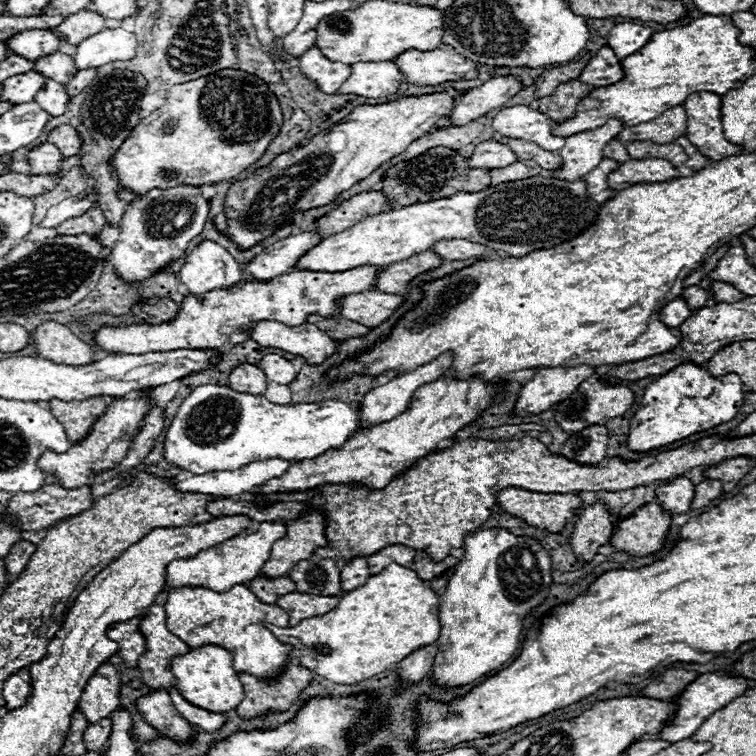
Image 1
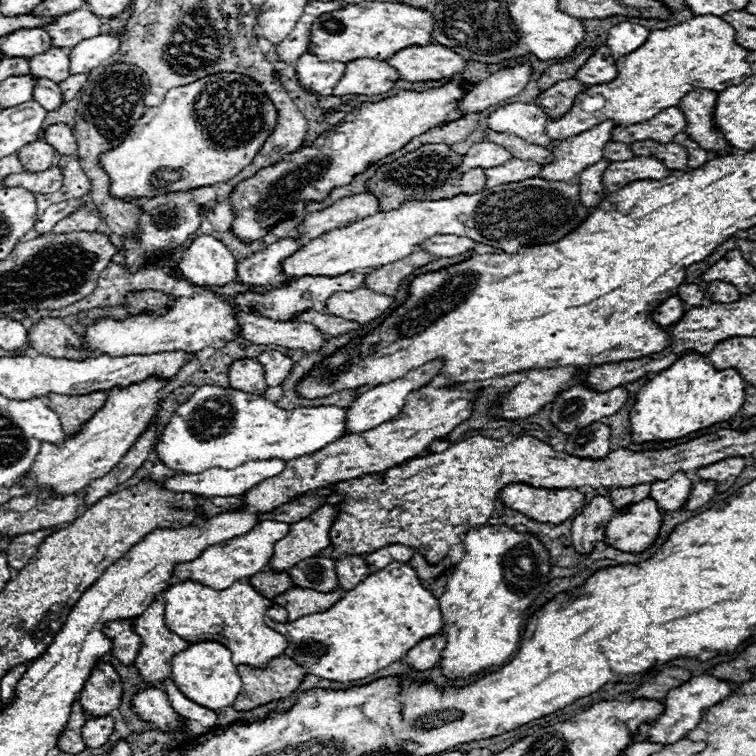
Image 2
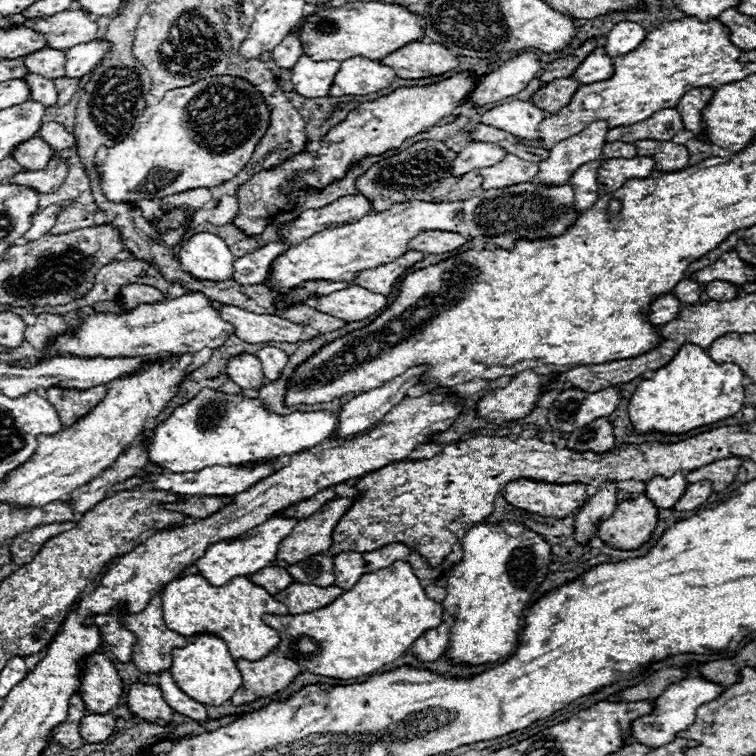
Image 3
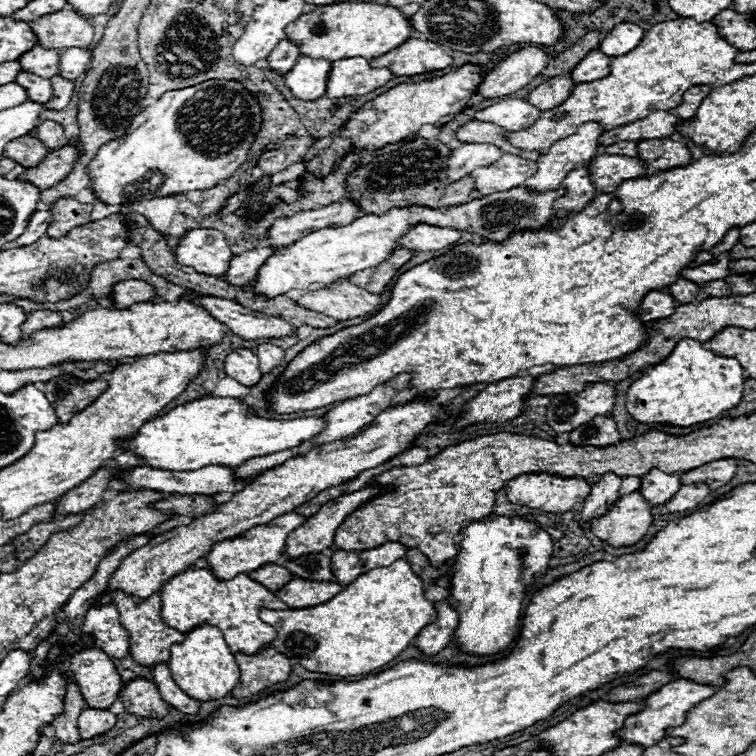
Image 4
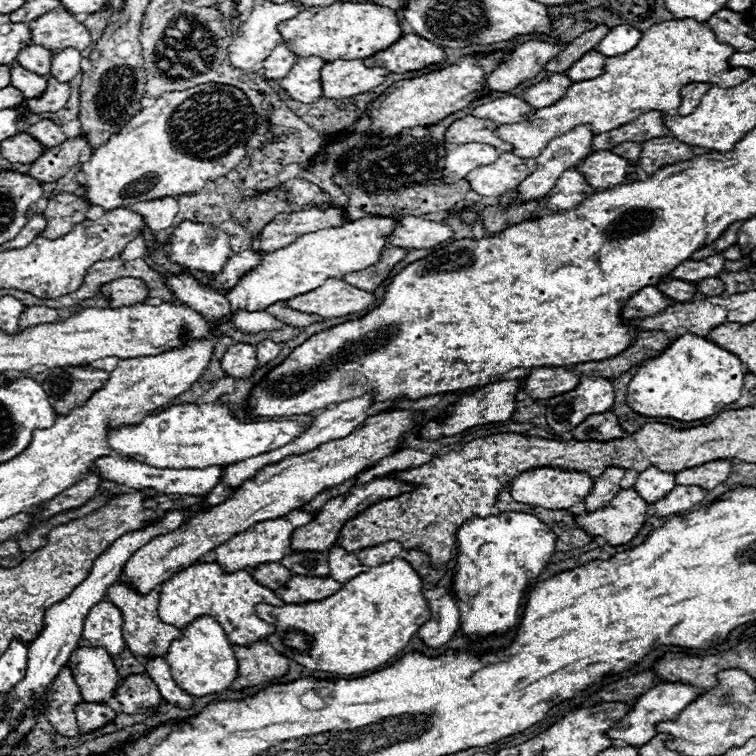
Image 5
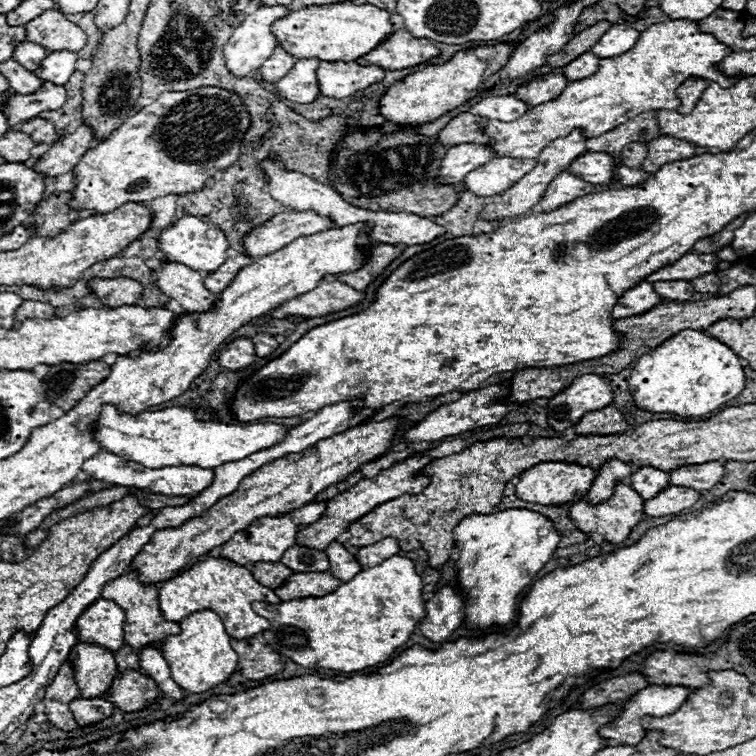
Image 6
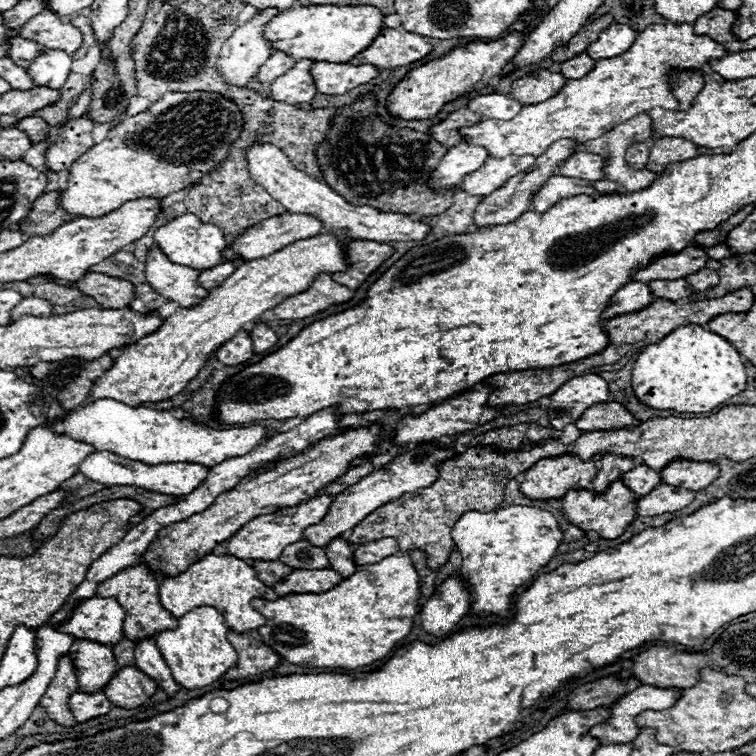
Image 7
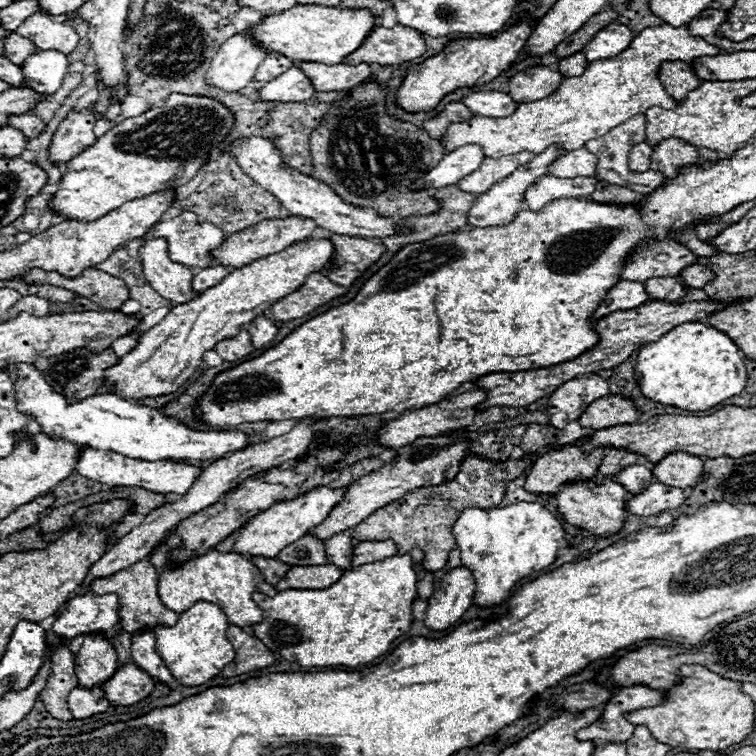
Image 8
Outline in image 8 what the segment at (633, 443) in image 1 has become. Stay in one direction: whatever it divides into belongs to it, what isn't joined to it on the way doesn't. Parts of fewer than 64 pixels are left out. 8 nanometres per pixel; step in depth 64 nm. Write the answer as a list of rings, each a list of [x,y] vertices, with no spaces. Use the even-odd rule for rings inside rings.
[[[684,322],[658,342],[646,344],[636,358],[634,380],[652,402],[690,412],[704,412],[746,386],[746,366],[740,348],[720,330],[702,322]]]

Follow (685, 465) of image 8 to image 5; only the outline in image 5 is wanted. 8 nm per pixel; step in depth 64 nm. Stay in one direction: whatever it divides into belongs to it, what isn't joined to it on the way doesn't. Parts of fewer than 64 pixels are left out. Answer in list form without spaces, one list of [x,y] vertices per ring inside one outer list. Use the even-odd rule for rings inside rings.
[[[714,460],[712,464],[704,464],[700,468],[688,468],[686,472],[676,474],[676,484],[682,486],[700,486],[706,490],[722,484],[732,472],[730,460]]]

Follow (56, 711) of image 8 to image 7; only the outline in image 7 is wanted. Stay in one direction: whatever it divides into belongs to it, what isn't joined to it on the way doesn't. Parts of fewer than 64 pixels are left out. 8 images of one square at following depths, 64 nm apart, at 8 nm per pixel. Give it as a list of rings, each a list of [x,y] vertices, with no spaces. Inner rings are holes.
[[[62,656],[58,660],[58,670],[56,676],[52,678],[52,684],[48,686],[40,706],[48,712],[50,720],[54,720],[60,726],[74,726],[76,720],[68,708],[68,698],[78,690],[76,674],[74,674],[74,664],[68,656]]]

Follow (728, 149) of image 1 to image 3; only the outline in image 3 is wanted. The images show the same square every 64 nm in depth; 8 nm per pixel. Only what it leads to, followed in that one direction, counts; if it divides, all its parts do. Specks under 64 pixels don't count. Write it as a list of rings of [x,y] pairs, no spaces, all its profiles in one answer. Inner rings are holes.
[[[694,88],[676,106],[676,110],[680,112],[680,116],[684,120],[684,128],[690,130],[702,142],[706,142],[704,126],[702,126],[702,110],[710,104],[712,96],[714,96],[714,90],[710,90],[710,88]]]

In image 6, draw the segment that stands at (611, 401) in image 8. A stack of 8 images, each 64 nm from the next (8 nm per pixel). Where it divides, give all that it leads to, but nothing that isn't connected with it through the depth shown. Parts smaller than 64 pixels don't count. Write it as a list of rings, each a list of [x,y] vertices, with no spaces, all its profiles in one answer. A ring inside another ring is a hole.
[[[614,406],[596,410],[596,412],[588,412],[574,426],[576,436],[590,436],[590,434],[596,434],[596,436],[612,436],[612,434],[624,434],[628,430],[630,430],[628,424],[624,422],[622,414]]]

